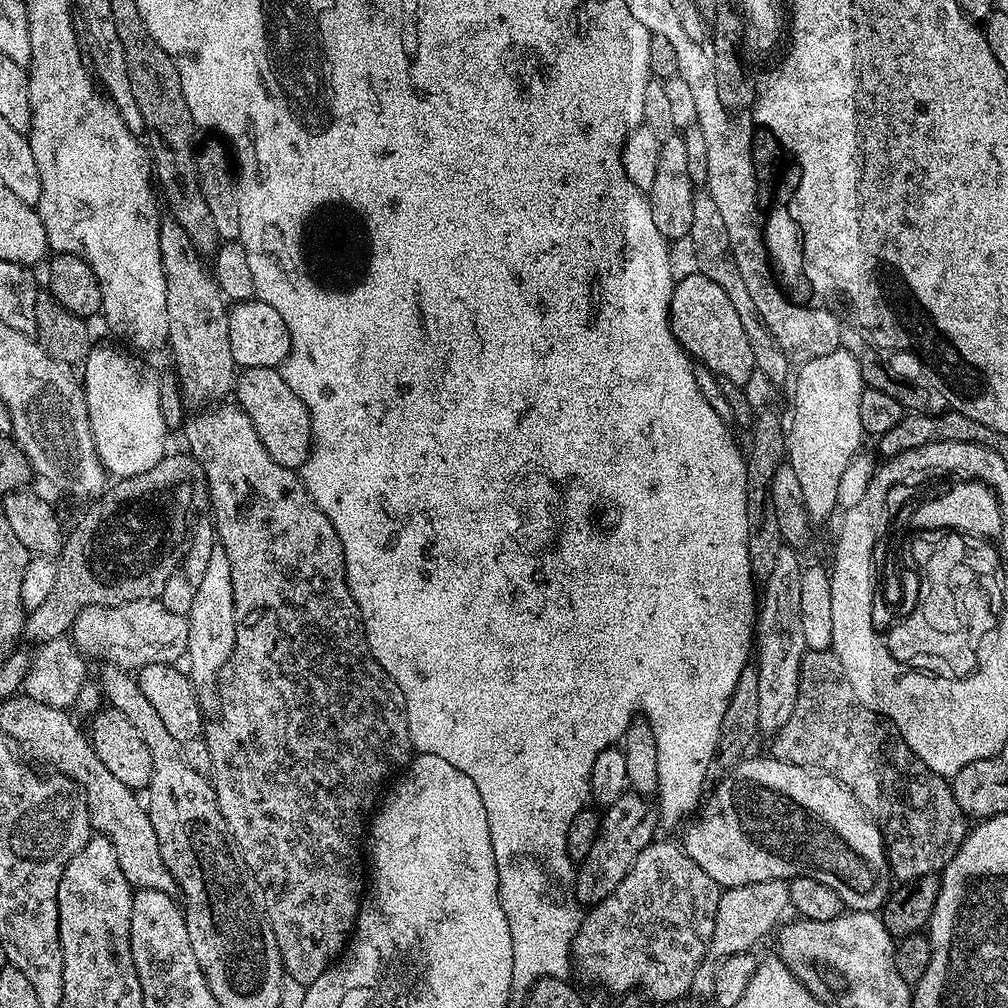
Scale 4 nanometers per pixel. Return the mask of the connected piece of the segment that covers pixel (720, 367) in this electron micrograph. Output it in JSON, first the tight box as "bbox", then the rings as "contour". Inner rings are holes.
{"bbox":[668,272,757,386],"contour":[[[700,272],[675,281],[668,314],[672,332],[685,352],[705,364],[720,380],[729,380],[742,386],[750,374],[757,371],[749,339],[742,330],[741,319],[726,296],[726,291],[717,282],[712,282]]]}

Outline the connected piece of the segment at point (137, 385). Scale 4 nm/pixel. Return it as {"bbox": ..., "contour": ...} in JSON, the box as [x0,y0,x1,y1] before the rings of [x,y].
{"bbox":[82,346,166,478],"contour":[[[96,346],[82,365],[84,401],[96,453],[104,464],[105,473],[112,475],[113,472],[116,478],[142,474],[150,470],[150,466],[158,466],[160,459],[166,455],[166,429],[159,405],[161,381],[152,377],[151,370],[142,361],[124,352]]]}

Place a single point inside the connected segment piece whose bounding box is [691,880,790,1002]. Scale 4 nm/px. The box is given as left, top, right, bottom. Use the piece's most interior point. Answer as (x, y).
(746, 913)

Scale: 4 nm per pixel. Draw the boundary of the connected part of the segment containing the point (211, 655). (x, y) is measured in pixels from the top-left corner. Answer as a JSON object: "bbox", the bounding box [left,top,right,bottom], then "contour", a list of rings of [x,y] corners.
{"bbox":[186,546,236,693],"contour":[[[217,546],[210,554],[210,562],[206,566],[206,571],[202,574],[202,582],[198,582],[198,594],[194,594],[194,606],[190,606],[190,610],[187,614],[188,617],[188,650],[186,653],[186,671],[189,676],[192,677],[192,685],[201,693],[208,692],[216,684],[216,679],[220,676],[220,671],[229,667],[232,652],[236,649],[236,615],[234,614],[234,586],[232,585],[232,579],[230,578],[230,560],[226,558],[226,550]]]}

